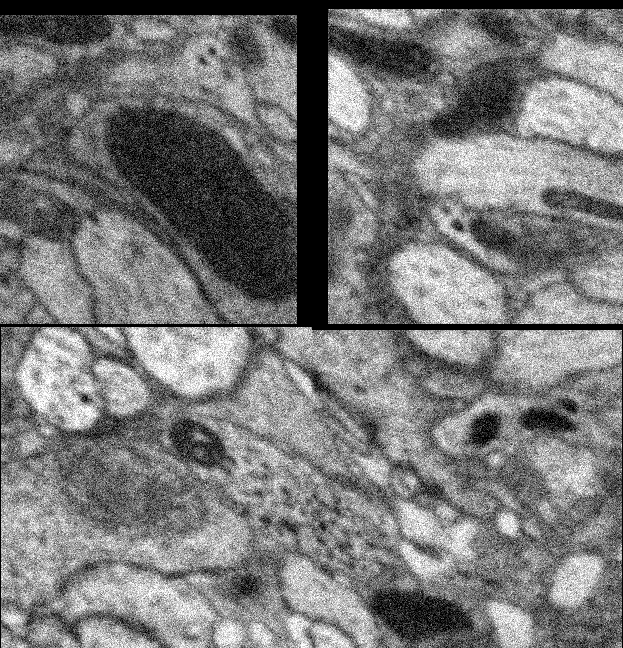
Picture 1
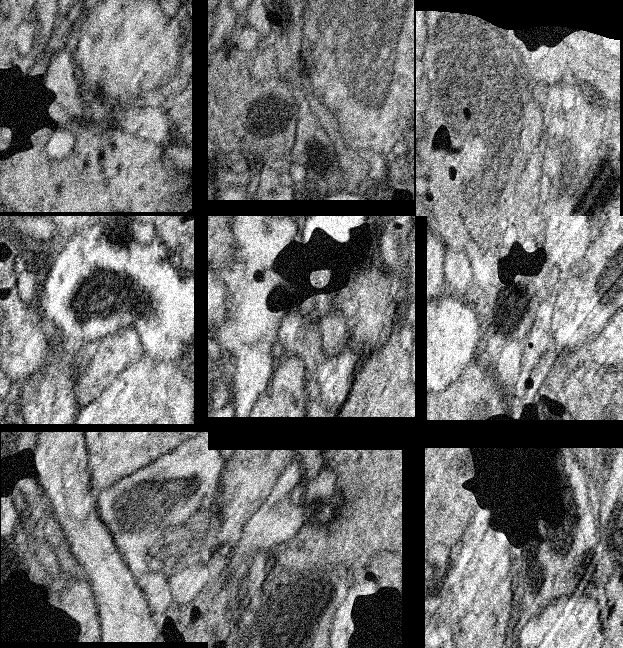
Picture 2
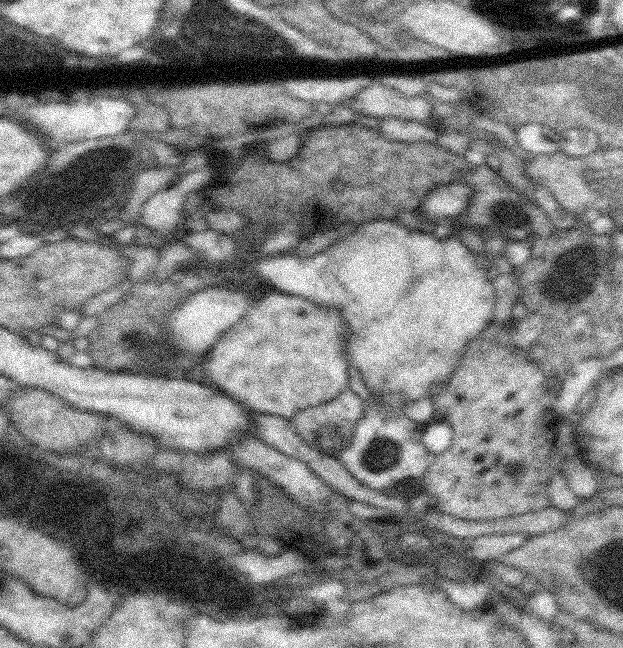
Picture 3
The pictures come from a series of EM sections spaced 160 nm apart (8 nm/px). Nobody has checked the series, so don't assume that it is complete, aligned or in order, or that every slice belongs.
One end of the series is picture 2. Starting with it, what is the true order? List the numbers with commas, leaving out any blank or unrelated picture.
2, 3, 1

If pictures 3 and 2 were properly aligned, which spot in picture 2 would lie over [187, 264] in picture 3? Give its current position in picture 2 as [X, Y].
[230, 504]

